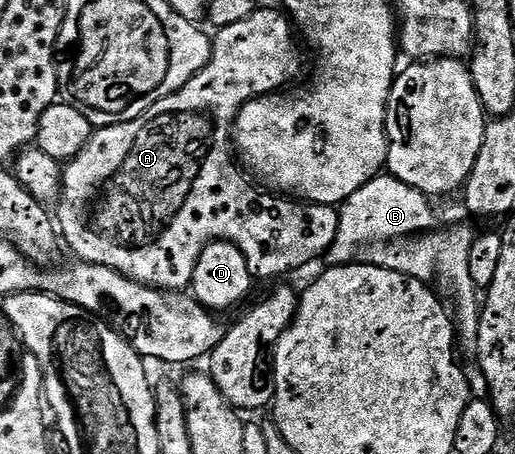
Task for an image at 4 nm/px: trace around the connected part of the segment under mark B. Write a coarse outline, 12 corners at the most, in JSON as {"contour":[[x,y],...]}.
{"contour":[[379,174],[341,204],[328,259],[367,263],[454,298],[461,346],[483,304],[465,206]]}

